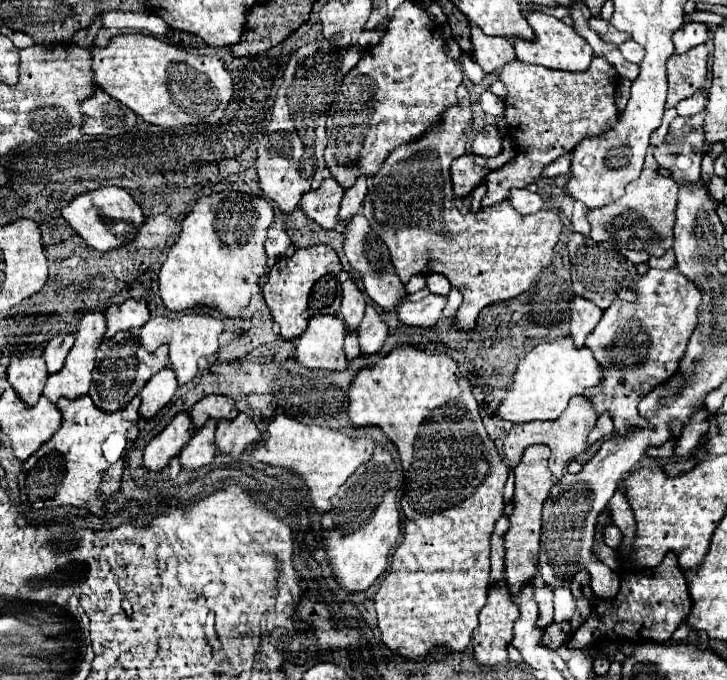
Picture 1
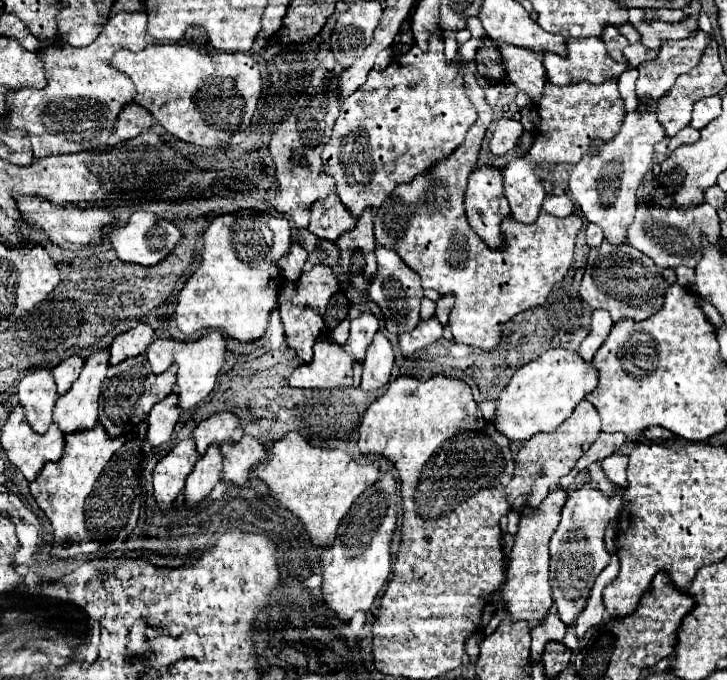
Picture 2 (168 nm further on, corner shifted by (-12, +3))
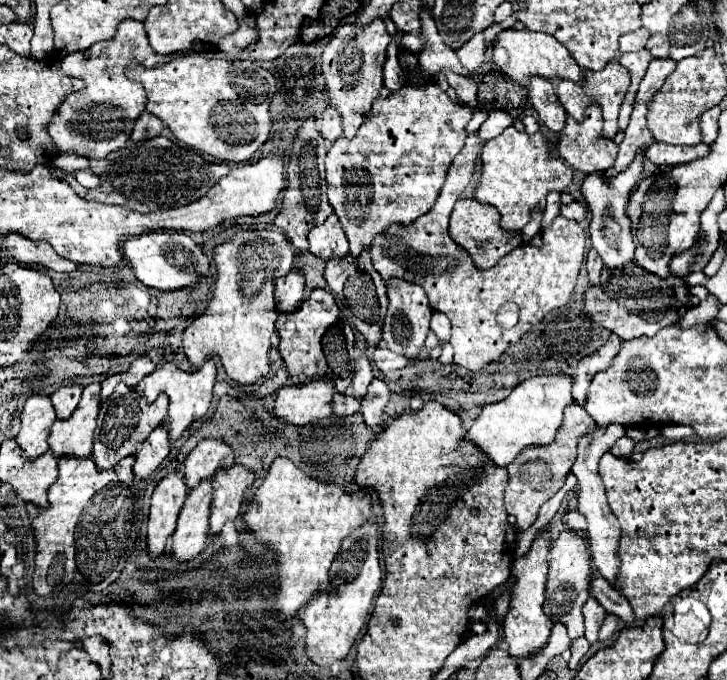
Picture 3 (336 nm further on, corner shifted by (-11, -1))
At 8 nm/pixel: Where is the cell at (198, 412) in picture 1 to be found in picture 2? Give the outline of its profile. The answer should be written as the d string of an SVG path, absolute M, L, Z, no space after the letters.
M216 412L210 418L198 422L196 430L192 432L198 454L204 454L204 450L210 444L222 444L222 442L236 442L242 438L242 420L234 412Z

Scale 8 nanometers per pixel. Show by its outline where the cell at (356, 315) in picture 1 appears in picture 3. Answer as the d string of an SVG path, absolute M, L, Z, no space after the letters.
M359 354L359 358L355 360L357 362L357 370L353 372L353 396L357 400L361 400L365 394L367 394L367 386L371 384L371 380L375 378L373 374L373 368L371 368L371 360L367 354Z

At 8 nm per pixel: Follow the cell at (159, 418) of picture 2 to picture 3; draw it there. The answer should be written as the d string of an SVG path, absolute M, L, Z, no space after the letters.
M159 426L159 430L151 432L147 442L143 442L141 450L135 454L135 464L133 464L135 480L147 480L167 456L169 456L167 430Z

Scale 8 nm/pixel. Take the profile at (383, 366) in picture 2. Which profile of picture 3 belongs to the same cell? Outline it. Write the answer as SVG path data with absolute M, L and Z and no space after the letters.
M373 380L369 384L369 392L361 402L361 414L363 420L369 428L373 428L373 432L381 432L385 426L385 406L389 402L391 394L389 388L383 380Z

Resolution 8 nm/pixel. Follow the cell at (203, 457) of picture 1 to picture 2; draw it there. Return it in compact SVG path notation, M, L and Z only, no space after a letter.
M212 444L212 446L208 446L206 454L202 454L198 458L192 474L188 474L186 488L184 488L186 504L190 508L198 506L218 484L220 474L222 474L222 454L220 454L218 444Z

